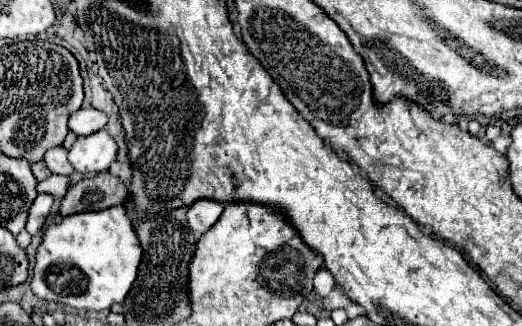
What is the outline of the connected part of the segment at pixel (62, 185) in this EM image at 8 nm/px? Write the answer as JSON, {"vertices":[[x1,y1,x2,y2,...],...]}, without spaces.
{"vertices":[[51,175,49,179,45,179,43,183,37,185,37,191,45,191,45,193,51,193,51,195,55,195,57,199,61,199,61,197,67,193,69,185,71,185,71,179,69,179,69,177]]}

